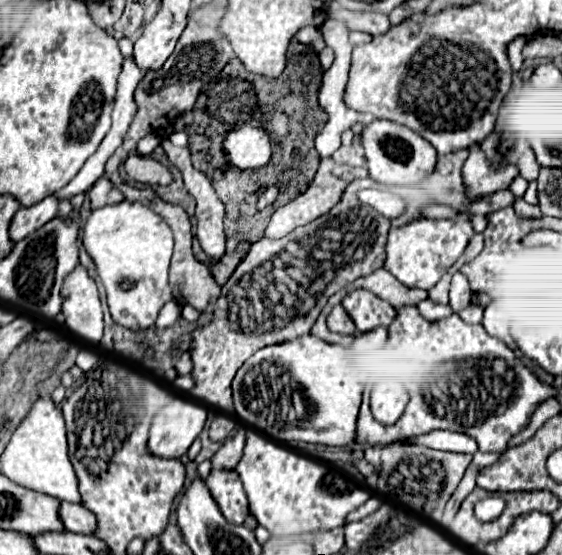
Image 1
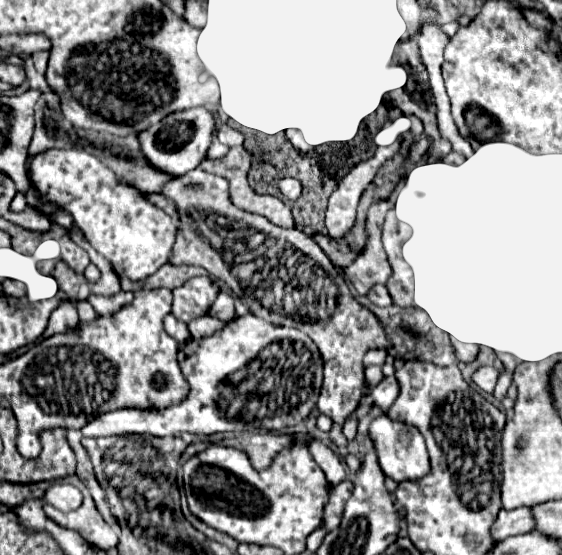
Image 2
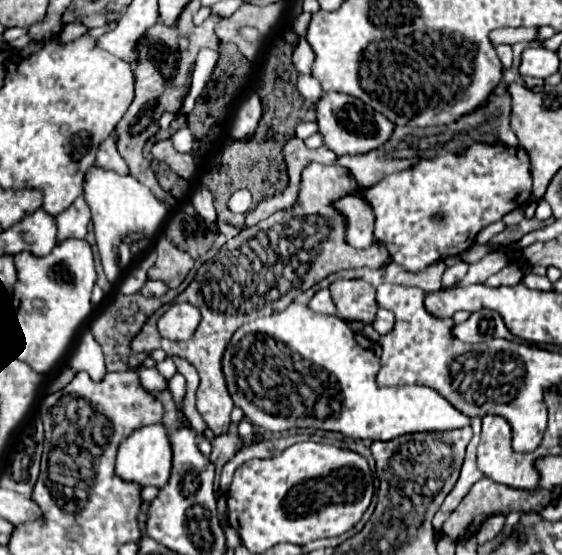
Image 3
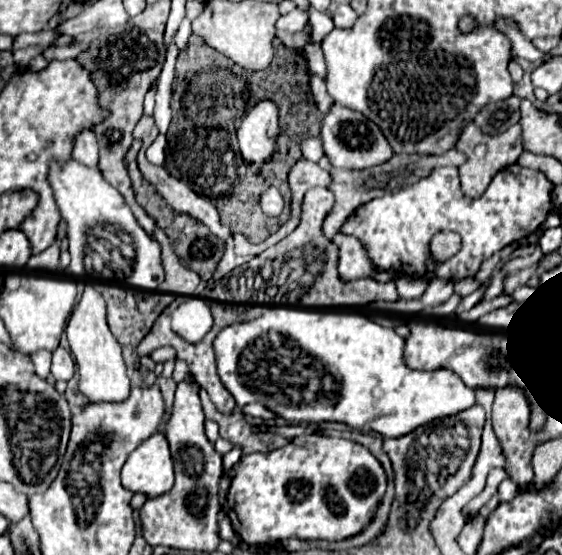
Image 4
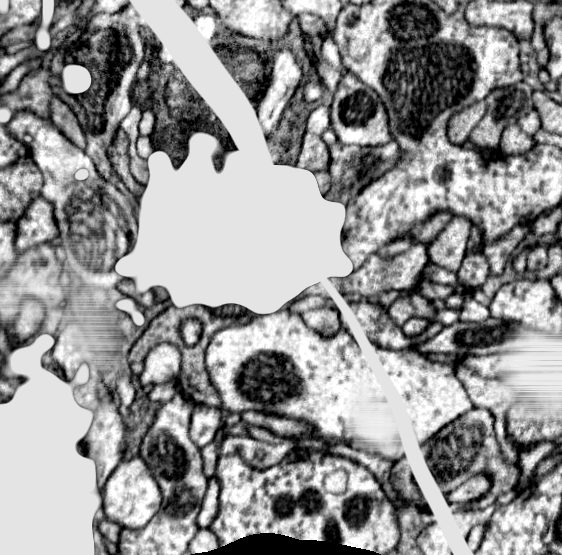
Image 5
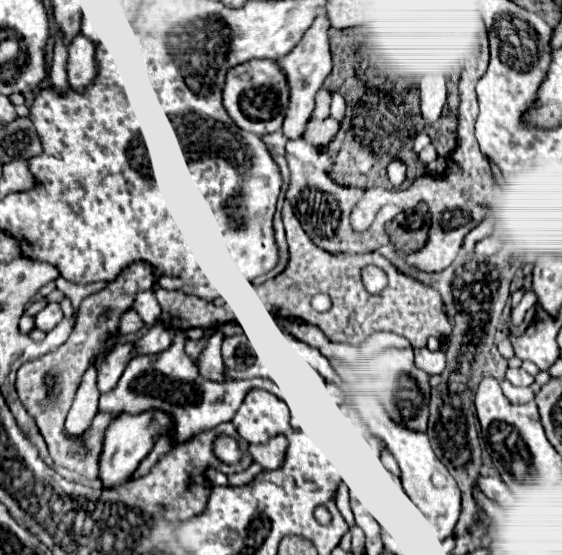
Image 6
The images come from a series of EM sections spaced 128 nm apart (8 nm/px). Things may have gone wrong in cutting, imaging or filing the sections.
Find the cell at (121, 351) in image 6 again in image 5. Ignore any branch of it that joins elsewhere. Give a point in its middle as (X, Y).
(276, 365)

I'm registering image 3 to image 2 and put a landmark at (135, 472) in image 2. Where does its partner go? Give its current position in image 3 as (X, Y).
(418, 468)

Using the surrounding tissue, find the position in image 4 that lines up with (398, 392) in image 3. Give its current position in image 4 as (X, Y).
(409, 378)

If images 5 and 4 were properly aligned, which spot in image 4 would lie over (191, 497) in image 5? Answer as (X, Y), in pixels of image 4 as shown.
(203, 481)

